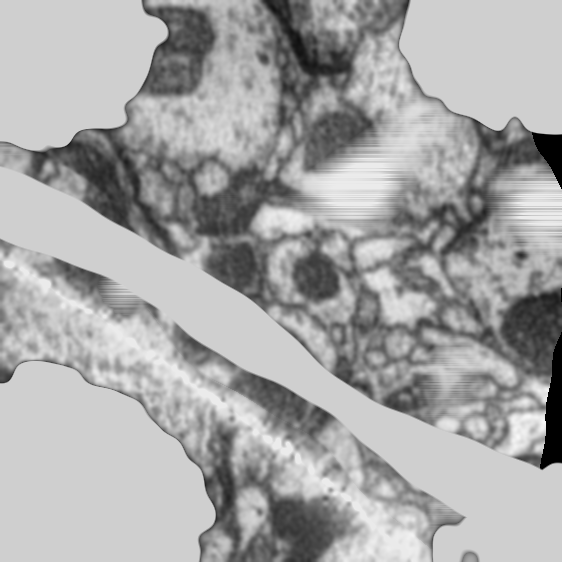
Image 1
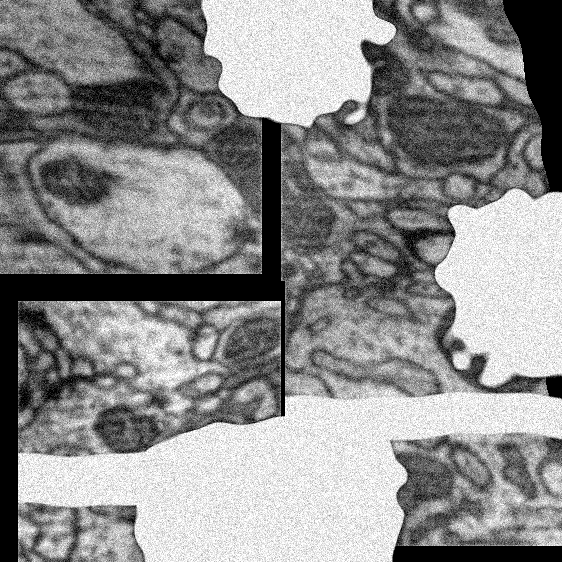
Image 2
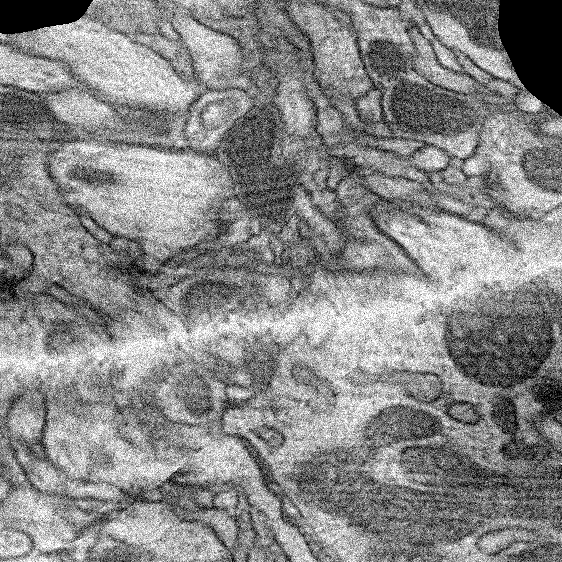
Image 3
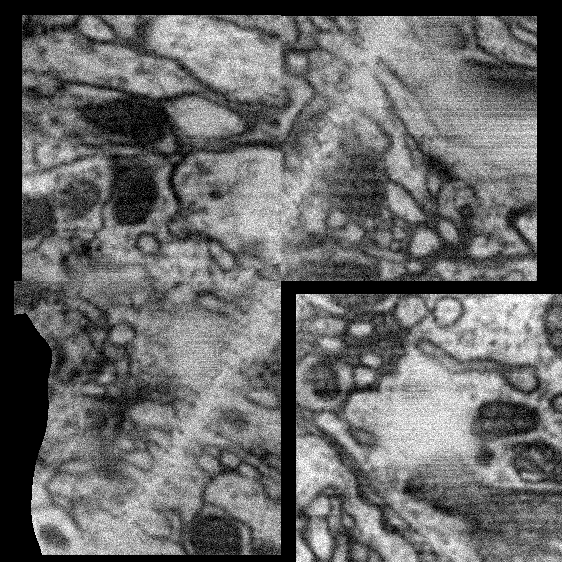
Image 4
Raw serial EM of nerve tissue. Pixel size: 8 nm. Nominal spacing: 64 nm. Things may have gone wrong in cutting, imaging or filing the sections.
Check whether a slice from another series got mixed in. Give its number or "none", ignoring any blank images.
1

